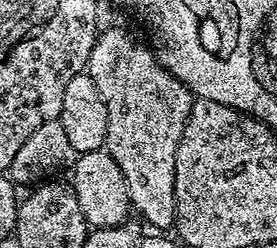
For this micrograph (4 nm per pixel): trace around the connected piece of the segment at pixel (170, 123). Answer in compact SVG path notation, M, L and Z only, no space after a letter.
M108 30L99 35L86 67L106 104L108 131L104 146L122 168L129 203L146 224L171 229L175 225L174 160L194 95L179 81L159 57L156 58L124 30Z

